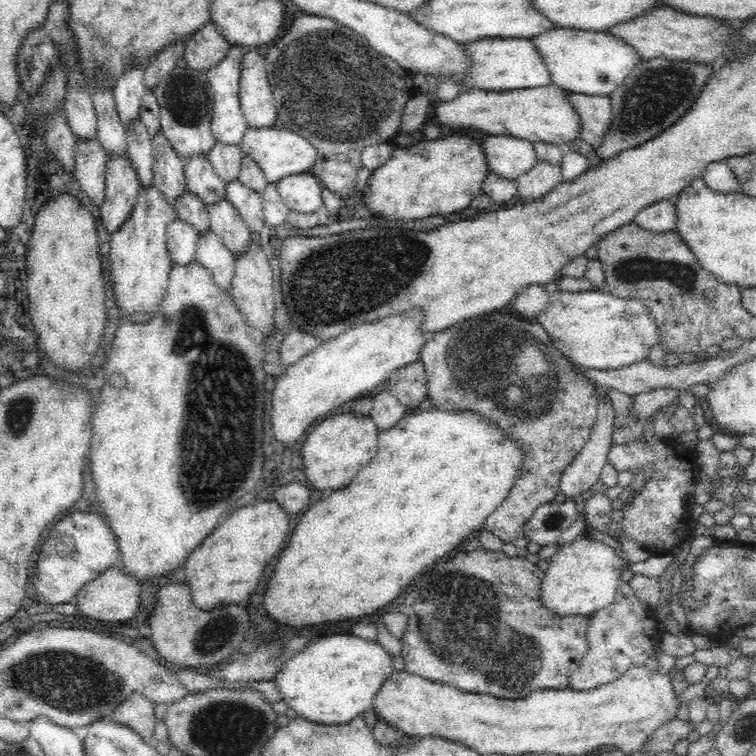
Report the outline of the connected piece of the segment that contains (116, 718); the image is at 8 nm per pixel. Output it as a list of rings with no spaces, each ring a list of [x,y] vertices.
[[[132,692],[114,709],[110,719],[116,724],[131,728],[146,744],[153,745],[156,722],[154,706],[151,700],[144,698],[139,692]]]

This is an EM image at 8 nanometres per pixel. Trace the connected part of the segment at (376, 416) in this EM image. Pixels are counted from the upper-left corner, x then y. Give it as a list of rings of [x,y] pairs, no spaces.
[[[380,388],[371,395],[373,407],[370,416],[380,431],[392,428],[408,410],[388,390]]]

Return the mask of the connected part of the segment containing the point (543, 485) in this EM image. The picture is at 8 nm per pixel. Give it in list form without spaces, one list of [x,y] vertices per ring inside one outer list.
[[[500,312],[468,318],[448,330],[430,334],[420,357],[419,361],[426,369],[427,396],[431,406],[448,412],[475,412],[504,431],[504,435],[522,449],[523,463],[511,491],[484,521],[482,529],[492,531],[504,543],[512,542],[517,548],[525,547],[528,544],[528,537],[524,535],[526,522],[532,518],[536,508],[554,501],[563,470],[590,440],[592,427],[597,419],[599,394],[594,389],[596,384],[556,349],[546,330],[536,320],[520,320]]]

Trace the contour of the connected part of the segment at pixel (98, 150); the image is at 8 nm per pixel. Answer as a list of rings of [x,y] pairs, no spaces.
[[[96,136],[92,140],[77,140],[74,177],[99,209],[106,190],[106,160],[106,151]]]

